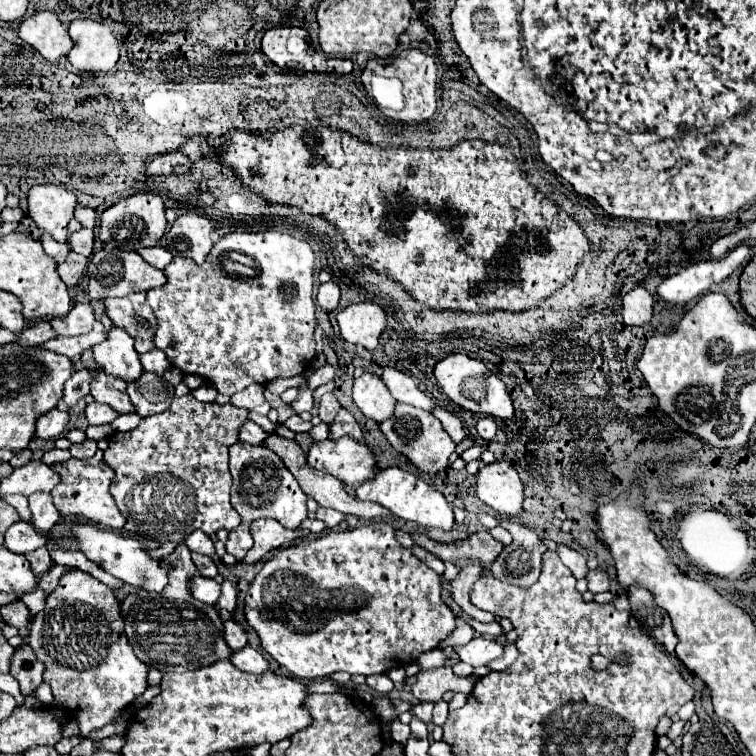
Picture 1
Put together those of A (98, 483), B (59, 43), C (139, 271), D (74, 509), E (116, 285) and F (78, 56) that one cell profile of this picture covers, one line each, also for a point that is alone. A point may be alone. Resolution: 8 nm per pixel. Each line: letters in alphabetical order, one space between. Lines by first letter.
A D
B
C E
F

